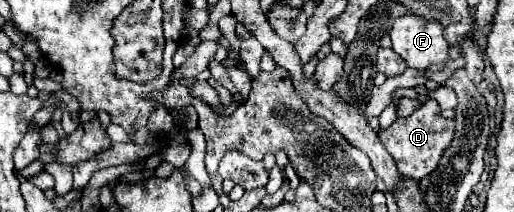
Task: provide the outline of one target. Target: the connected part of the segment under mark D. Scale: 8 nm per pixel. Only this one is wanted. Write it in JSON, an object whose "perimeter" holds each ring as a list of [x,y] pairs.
{"perimeter":[[[429,98],[411,116],[397,118],[387,130],[379,132],[379,138],[387,148],[387,152],[395,158],[395,164],[403,176],[423,180],[439,164],[439,158],[445,152],[447,144],[451,144],[453,134],[455,134],[455,120],[443,118],[439,104],[433,98]]]}

